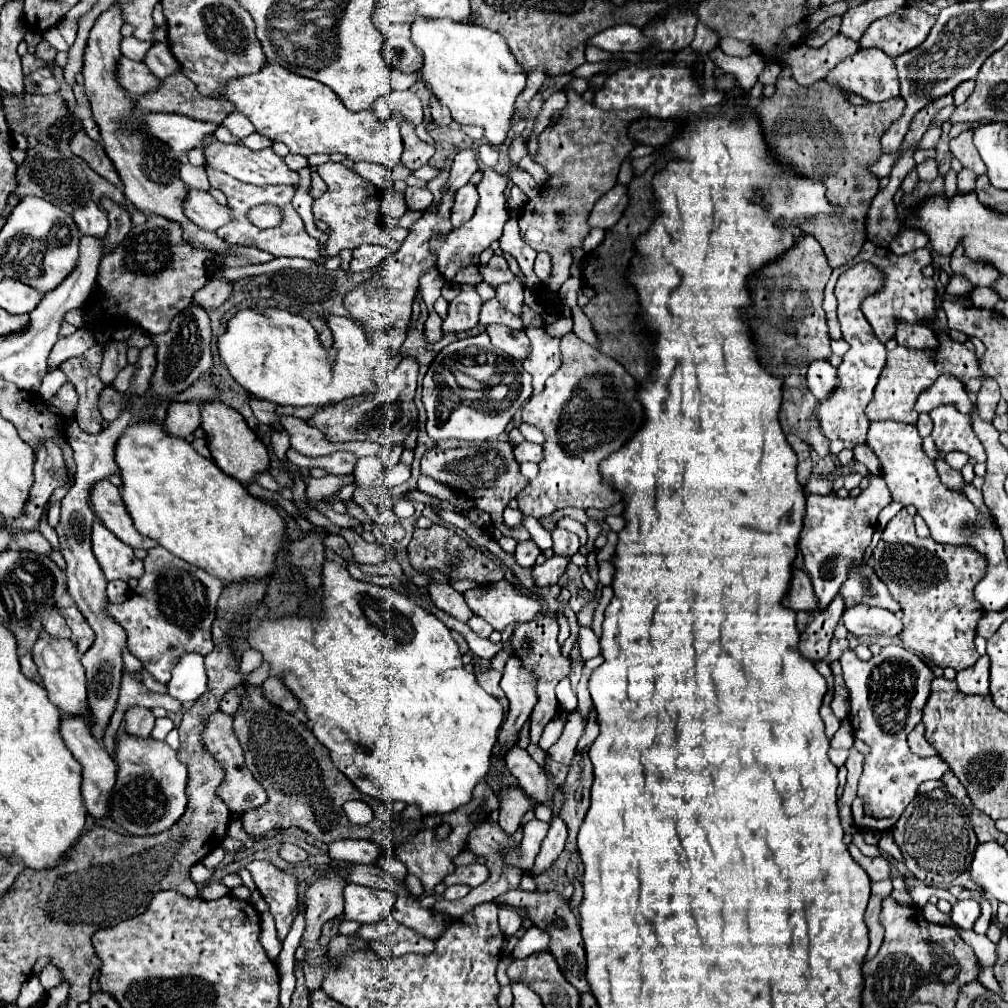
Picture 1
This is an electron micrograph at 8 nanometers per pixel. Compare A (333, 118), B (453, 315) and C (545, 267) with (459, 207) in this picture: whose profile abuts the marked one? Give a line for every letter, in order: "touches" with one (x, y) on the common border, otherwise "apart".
A: apart
B: apart
C: apart

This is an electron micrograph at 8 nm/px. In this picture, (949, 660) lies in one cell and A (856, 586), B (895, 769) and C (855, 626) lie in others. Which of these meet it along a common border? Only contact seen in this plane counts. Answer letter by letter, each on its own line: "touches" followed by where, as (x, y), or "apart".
A: touches (885, 584)
B: touches (915, 654)
C: touches (901, 629)

